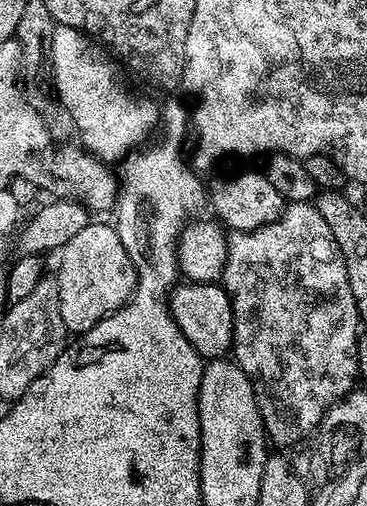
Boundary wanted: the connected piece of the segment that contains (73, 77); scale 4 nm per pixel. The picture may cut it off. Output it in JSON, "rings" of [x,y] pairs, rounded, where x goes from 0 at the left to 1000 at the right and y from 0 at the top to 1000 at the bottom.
{"rings":[[[155,49],[128,85],[125,107],[136,126],[142,119],[142,154],[153,160],[150,192],[199,225],[199,245],[213,259],[213,273],[221,273],[215,279],[237,302],[297,324],[316,324],[335,304],[354,302],[422,253],[436,233],[433,213],[409,196],[379,194],[338,172],[335,158],[316,148],[319,125],[300,113],[297,101],[264,89],[229,61]]]}

